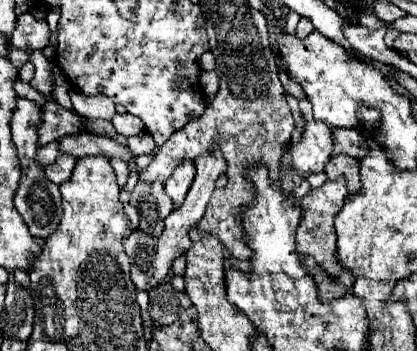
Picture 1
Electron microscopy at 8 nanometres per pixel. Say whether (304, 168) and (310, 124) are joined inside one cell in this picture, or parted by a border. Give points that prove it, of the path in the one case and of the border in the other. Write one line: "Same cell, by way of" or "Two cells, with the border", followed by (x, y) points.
Same cell, by way of (311, 147)

